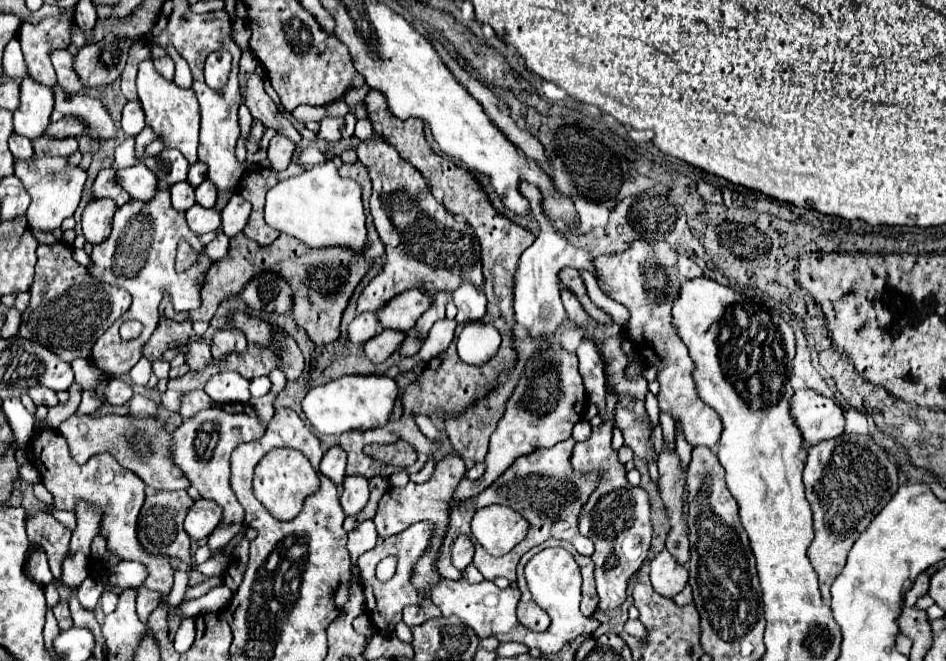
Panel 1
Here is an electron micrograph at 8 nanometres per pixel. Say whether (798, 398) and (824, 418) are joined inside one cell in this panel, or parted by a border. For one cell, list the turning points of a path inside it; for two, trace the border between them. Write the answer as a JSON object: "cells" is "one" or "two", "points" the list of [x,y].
{"cells":"one","points":[[811,409]]}

